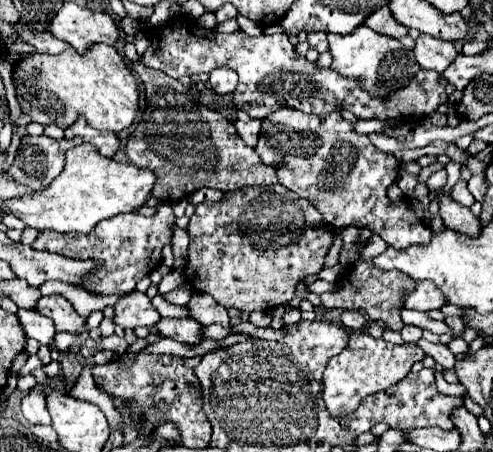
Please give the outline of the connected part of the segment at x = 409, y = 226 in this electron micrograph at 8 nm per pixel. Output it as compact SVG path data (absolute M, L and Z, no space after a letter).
M280 108L280 112L272 112L272 116L262 122L256 152L264 164L276 170L278 182L296 192L300 198L306 198L312 206L316 206L316 210L324 216L324 222L330 224L334 230L344 230L348 226L368 228L392 248L408 248L412 244L424 246L430 242L430 228L422 218L415 215L408 199L392 202L386 194L388 186L398 178L398 160L392 154L386 154L372 146L368 136L356 134L352 124L344 120L340 112L308 116L294 108Z

